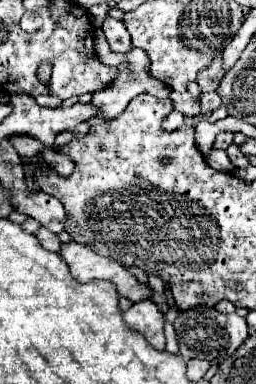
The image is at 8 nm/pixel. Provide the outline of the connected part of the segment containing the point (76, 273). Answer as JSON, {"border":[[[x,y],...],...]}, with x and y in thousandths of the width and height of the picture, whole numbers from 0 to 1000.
{"border":[[[301,630],[238,635],[230,667],[254,677],[254,688],[277,703],[277,719],[301,734],[355,734],[371,724],[395,724],[441,734],[473,776],[504,776],[512,786],[551,786],[566,776],[590,776],[590,750],[543,740],[535,724],[512,719],[512,708],[488,693],[371,661],[355,646],[324,635]]]}

